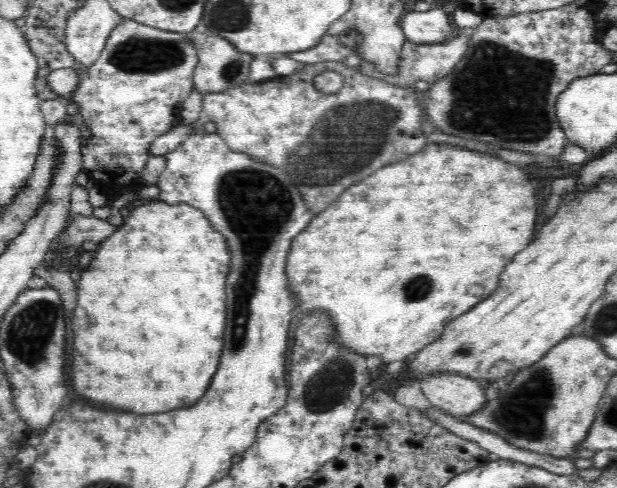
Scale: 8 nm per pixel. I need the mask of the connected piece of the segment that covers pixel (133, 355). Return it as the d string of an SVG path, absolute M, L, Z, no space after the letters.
M153 200L147 205L141 205L130 211L128 217L123 220L122 227L116 228L93 253L92 265L82 270L81 278L75 283L78 295L76 305L76 317L72 319L72 331L74 331L74 351L72 351L72 385L74 389L88 397L90 401L104 403L112 409L122 409L138 415L162 413L170 409L192 407L196 401L200 401L208 391L208 385L218 369L222 345L224 345L224 323L226 323L226 277L230 271L230 251L224 243L224 237L220 237L218 231L214 231L212 225L208 225L208 219L204 212L194 209L186 203L180 205L168 205L162 200Z

